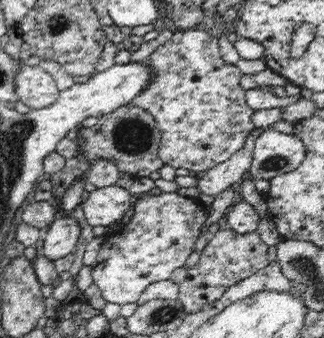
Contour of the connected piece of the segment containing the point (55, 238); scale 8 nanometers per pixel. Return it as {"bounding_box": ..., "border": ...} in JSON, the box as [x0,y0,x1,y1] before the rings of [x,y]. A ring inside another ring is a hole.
{"bounding_box":[42,217,80,262],"border":[[[56,217],[56,221],[43,231],[42,250],[44,256],[53,262],[66,257],[70,251],[75,251],[76,242],[80,237],[80,226],[75,218]]]}

